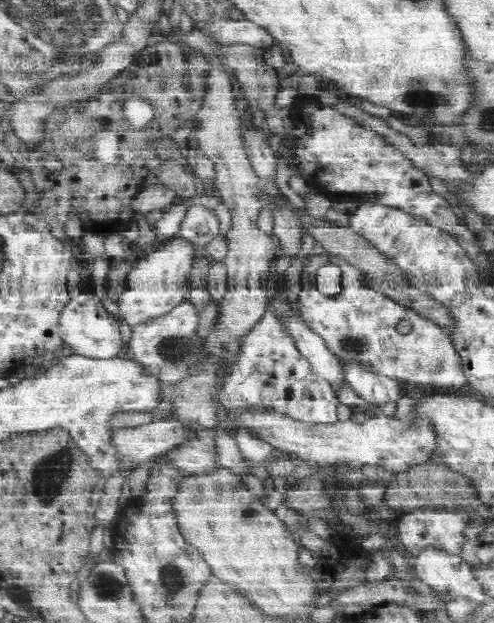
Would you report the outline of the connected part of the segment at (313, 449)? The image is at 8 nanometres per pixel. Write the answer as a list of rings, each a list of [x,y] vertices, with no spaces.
[[[390,409],[366,415],[362,423],[355,423],[349,418],[331,424],[308,424],[275,414],[251,414],[244,417],[229,415],[229,419],[235,425],[234,429],[248,426],[256,431],[256,435],[286,455],[314,462],[360,461],[362,464],[377,465],[381,475],[415,469],[414,467],[432,460],[440,447],[440,434],[432,416],[397,419]]]

